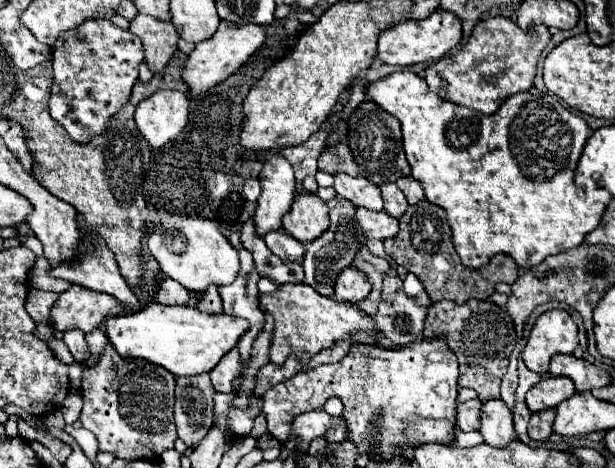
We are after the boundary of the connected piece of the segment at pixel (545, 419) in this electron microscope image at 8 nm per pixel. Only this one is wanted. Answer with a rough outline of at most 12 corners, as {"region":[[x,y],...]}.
{"region":[[554,410],[534,412],[528,424],[532,440],[552,434]]}

